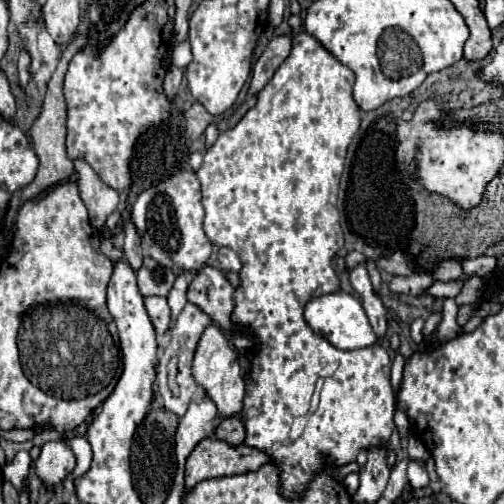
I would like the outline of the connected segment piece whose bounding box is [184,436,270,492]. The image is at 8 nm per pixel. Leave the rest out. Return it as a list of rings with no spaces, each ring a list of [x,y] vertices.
[[[214,436],[200,440],[192,454],[186,458],[184,492],[190,492],[202,480],[252,472],[266,462],[270,462],[270,458],[256,448],[244,444],[234,448]]]

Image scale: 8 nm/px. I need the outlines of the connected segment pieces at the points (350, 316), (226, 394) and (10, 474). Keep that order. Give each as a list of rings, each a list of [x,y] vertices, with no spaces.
[[[334,292],[326,296],[318,296],[306,304],[306,322],[308,326],[322,338],[326,338],[332,346],[340,350],[352,350],[352,348],[366,348],[376,344],[376,336],[372,332],[372,326],[368,322],[368,316],[362,308],[362,300],[346,294],[346,292]]]
[[[216,324],[208,326],[198,342],[194,362],[192,362],[192,376],[194,376],[196,384],[200,384],[204,388],[206,396],[216,404],[220,418],[230,418],[230,416],[240,414],[242,400],[246,394],[244,372],[242,372],[242,366],[238,360],[238,352],[228,344],[226,336],[222,334],[222,330]]]
[[[20,450],[10,464],[4,466],[4,478],[14,484],[18,490],[28,490],[28,470],[30,470],[30,454]]]

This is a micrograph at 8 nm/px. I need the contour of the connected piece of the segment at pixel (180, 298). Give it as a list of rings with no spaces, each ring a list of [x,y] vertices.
[[[180,272],[176,276],[176,282],[174,282],[170,294],[168,294],[168,304],[170,304],[170,310],[172,310],[172,318],[176,318],[186,304],[186,288],[188,288],[188,278],[186,276],[188,276],[186,272]]]

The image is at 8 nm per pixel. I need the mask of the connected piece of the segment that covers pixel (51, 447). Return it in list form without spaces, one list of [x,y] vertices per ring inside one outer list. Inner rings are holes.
[[[46,442],[42,446],[40,458],[34,462],[36,476],[44,484],[50,484],[50,488],[66,480],[66,476],[70,476],[70,472],[74,470],[74,466],[76,458],[64,442]]]

